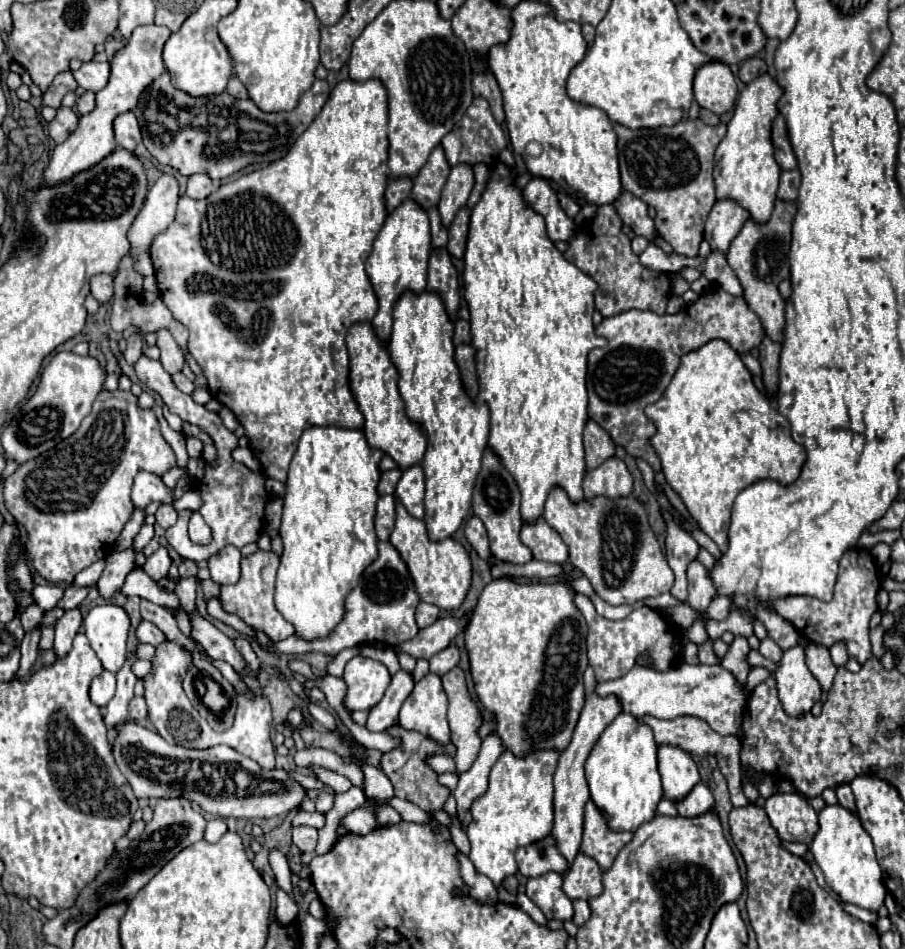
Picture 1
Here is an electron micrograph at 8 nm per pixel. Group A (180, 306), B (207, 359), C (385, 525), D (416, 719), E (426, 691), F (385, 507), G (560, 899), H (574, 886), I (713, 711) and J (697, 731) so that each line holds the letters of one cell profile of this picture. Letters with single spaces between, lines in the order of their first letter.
A B
C F
D E
G
H
I
J

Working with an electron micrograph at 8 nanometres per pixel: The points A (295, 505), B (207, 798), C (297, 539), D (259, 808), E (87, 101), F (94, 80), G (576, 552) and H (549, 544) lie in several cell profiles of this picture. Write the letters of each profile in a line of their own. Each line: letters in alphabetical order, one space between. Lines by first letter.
A C
B D
E
F
G
H

